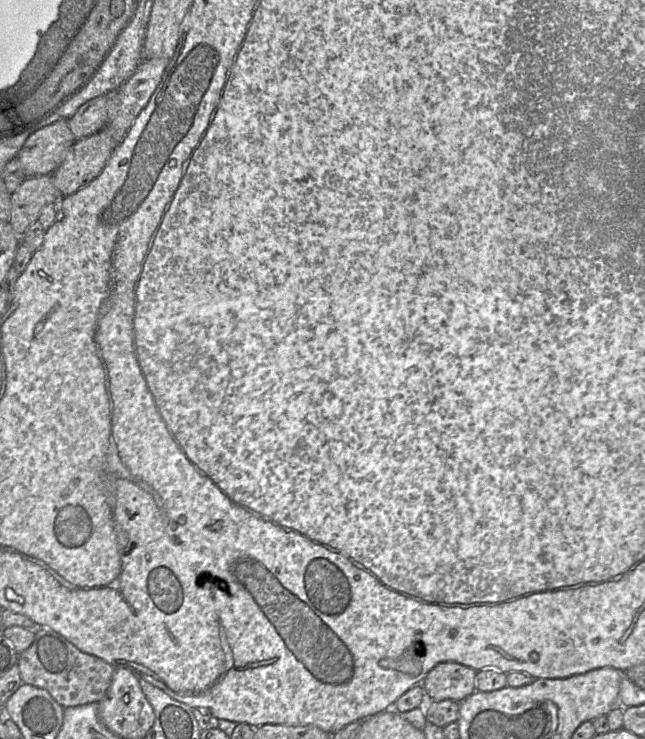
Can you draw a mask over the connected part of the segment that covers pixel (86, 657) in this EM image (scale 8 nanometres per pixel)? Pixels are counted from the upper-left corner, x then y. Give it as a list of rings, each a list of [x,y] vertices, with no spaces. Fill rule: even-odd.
[[[51,628],[34,633],[33,643],[18,655],[17,664],[24,684],[43,688],[63,708],[99,702],[111,685],[115,668],[103,659],[84,653]]]

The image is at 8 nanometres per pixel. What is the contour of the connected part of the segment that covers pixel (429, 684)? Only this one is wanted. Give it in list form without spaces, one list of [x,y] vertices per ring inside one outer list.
[[[443,662],[430,670],[422,688],[430,701],[452,700],[461,703],[475,689],[477,671],[455,662]]]

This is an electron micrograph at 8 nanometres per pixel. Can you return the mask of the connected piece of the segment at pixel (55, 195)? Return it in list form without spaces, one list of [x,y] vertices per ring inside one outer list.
[[[52,175],[26,178],[20,187],[11,195],[11,211],[9,223],[18,236],[23,236],[30,225],[39,218],[41,210],[48,204],[58,204],[62,199],[61,192],[55,187]]]

